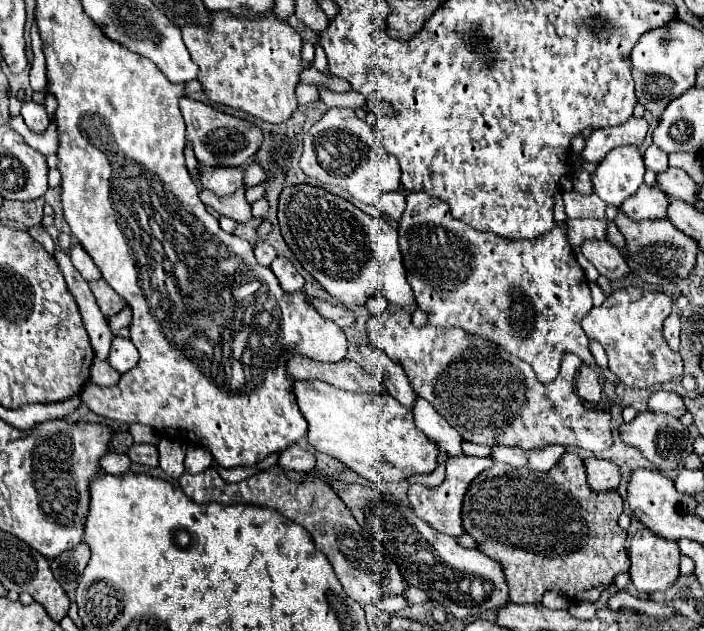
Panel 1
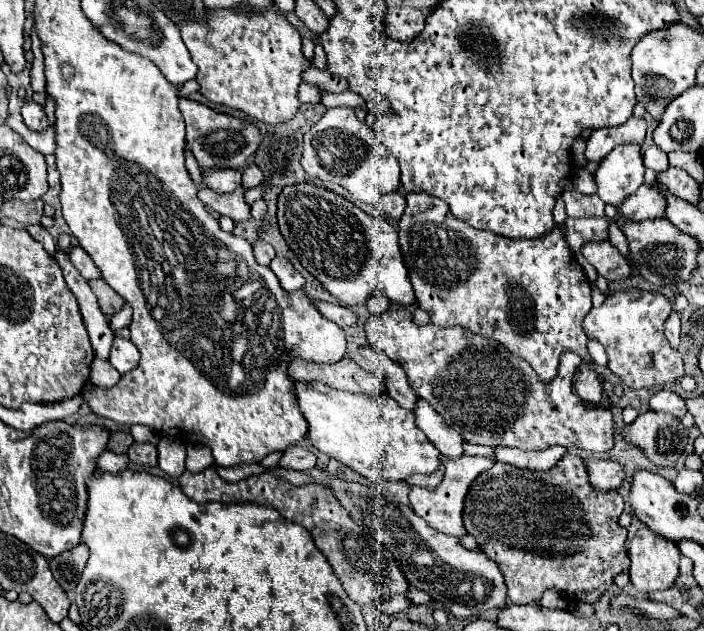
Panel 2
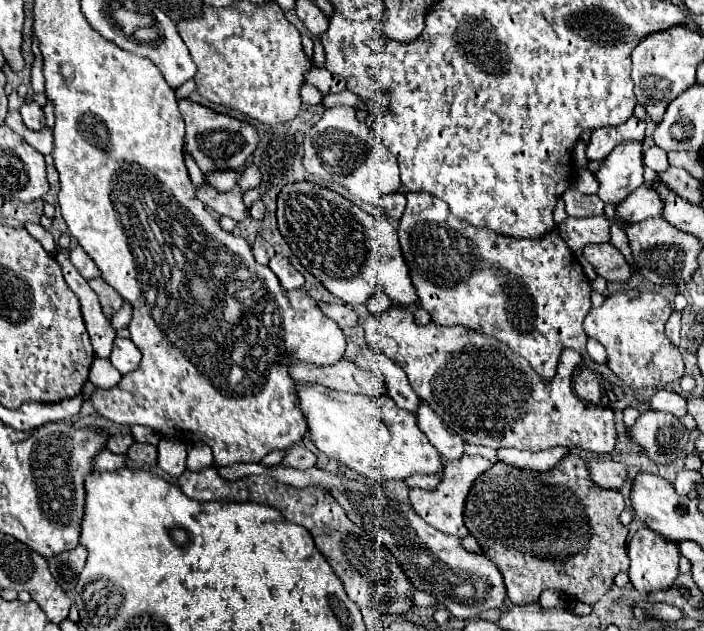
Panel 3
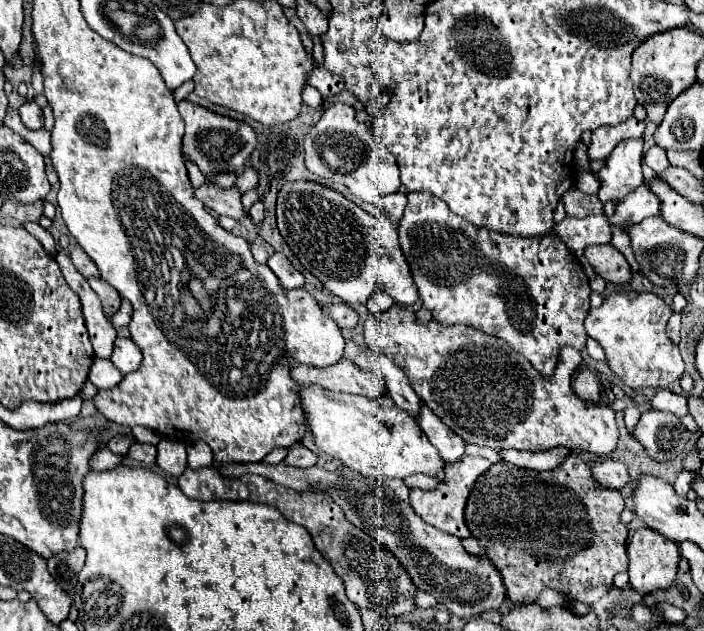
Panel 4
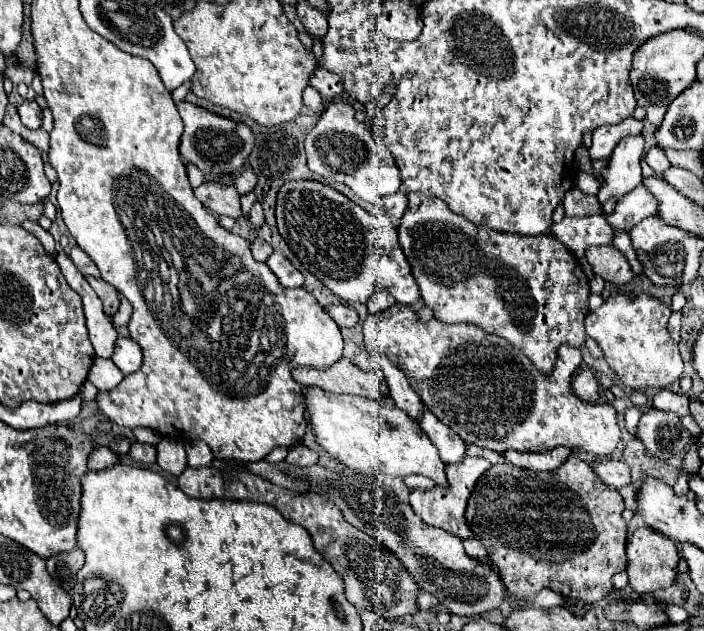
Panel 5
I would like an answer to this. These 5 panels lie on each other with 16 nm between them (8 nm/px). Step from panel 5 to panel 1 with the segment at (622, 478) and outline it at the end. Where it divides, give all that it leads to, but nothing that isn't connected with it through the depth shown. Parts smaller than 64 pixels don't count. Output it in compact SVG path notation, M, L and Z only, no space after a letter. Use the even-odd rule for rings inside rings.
M590 456L584 460L586 474L588 474L588 486L594 492L608 492L618 486L618 466L610 460Z

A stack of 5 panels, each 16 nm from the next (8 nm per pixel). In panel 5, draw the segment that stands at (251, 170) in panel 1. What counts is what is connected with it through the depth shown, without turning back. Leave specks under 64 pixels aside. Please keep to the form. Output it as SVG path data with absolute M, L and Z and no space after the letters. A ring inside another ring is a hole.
M246 168L246 170L236 178L236 184L234 184L234 186L238 188L240 194L246 194L246 192L254 190L256 182L258 182L258 174L256 174L252 168Z

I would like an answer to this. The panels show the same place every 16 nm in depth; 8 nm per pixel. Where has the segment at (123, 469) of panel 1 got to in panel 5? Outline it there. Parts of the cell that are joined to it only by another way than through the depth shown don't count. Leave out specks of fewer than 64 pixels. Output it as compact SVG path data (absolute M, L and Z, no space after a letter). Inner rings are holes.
M98 446L88 458L90 470L102 470L102 468L110 468L116 464L120 464L120 456L110 452L110 448L106 448L106 446Z

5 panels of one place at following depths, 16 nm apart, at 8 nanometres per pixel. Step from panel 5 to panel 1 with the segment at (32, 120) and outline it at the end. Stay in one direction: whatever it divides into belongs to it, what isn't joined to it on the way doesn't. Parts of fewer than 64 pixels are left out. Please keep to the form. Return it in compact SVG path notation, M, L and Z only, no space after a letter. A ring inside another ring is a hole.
M26 102L22 106L22 118L26 122L26 126L36 132L36 134L42 134L46 132L48 124L50 124L50 118L48 118L48 112L42 104L36 104L36 102Z

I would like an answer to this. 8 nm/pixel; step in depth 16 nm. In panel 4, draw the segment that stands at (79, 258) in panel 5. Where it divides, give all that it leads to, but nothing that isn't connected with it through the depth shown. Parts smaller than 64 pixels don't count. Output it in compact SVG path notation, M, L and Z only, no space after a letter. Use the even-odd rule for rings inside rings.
M80 246L72 248L70 258L72 258L72 264L76 266L76 270L82 272L84 278L98 278L100 276L100 270L96 268L96 264L92 262L92 258Z

